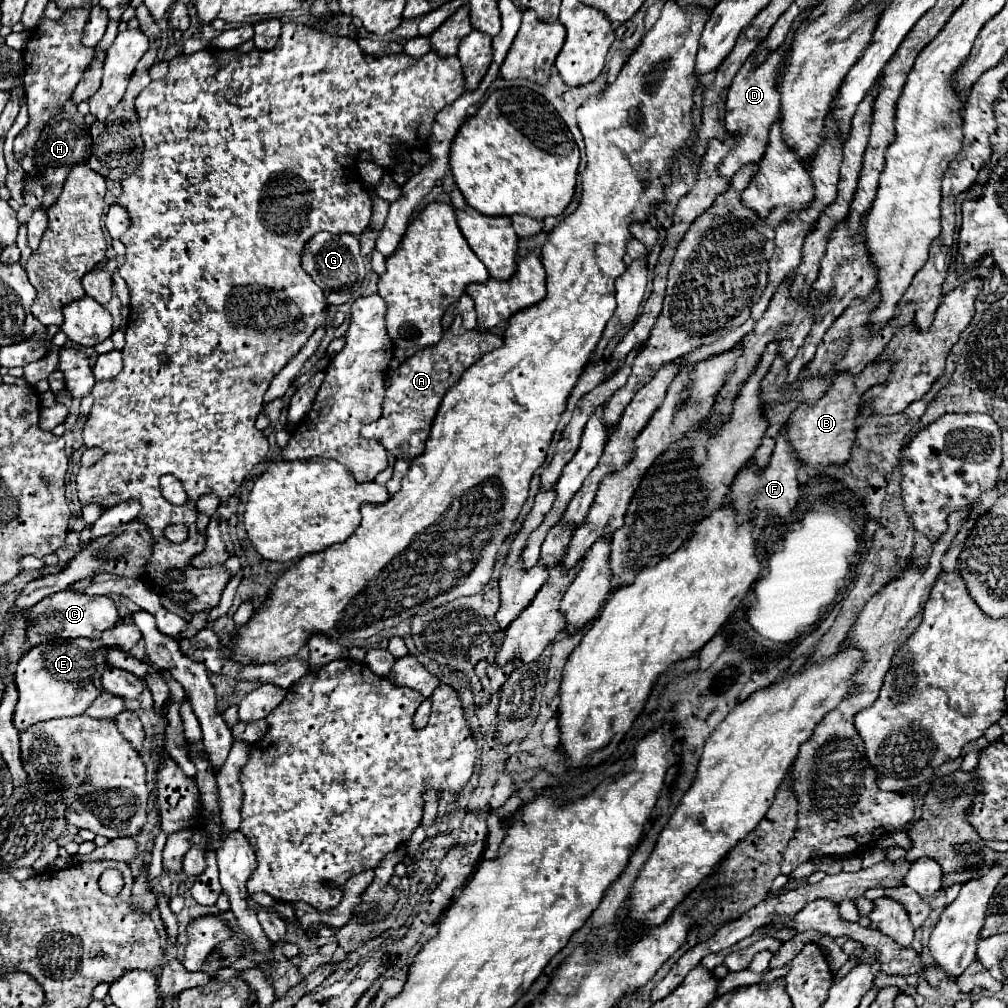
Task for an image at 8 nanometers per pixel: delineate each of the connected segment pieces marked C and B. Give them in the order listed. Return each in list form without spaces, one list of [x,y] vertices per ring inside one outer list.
[[[61,590],[43,598],[37,606],[27,610],[27,640],[31,646],[51,642],[55,638],[91,638],[99,640],[103,630],[115,626],[119,620],[119,610],[109,596],[87,596],[71,590]]]
[[[877,360],[873,362],[873,366],[865,366],[863,374],[837,374],[829,390],[813,406],[805,406],[805,402],[799,402],[797,410],[791,414],[789,440],[793,442],[793,448],[803,464],[843,464],[849,460],[863,394],[871,386],[885,382],[891,364],[891,360]]]

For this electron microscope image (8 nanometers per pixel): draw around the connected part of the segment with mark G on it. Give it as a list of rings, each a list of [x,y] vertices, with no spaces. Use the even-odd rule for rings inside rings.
[[[317,232],[303,250],[303,268],[311,274],[315,284],[325,292],[327,304],[341,306],[353,300],[359,284],[365,276],[363,256],[359,250],[359,238],[355,234],[329,234]]]

